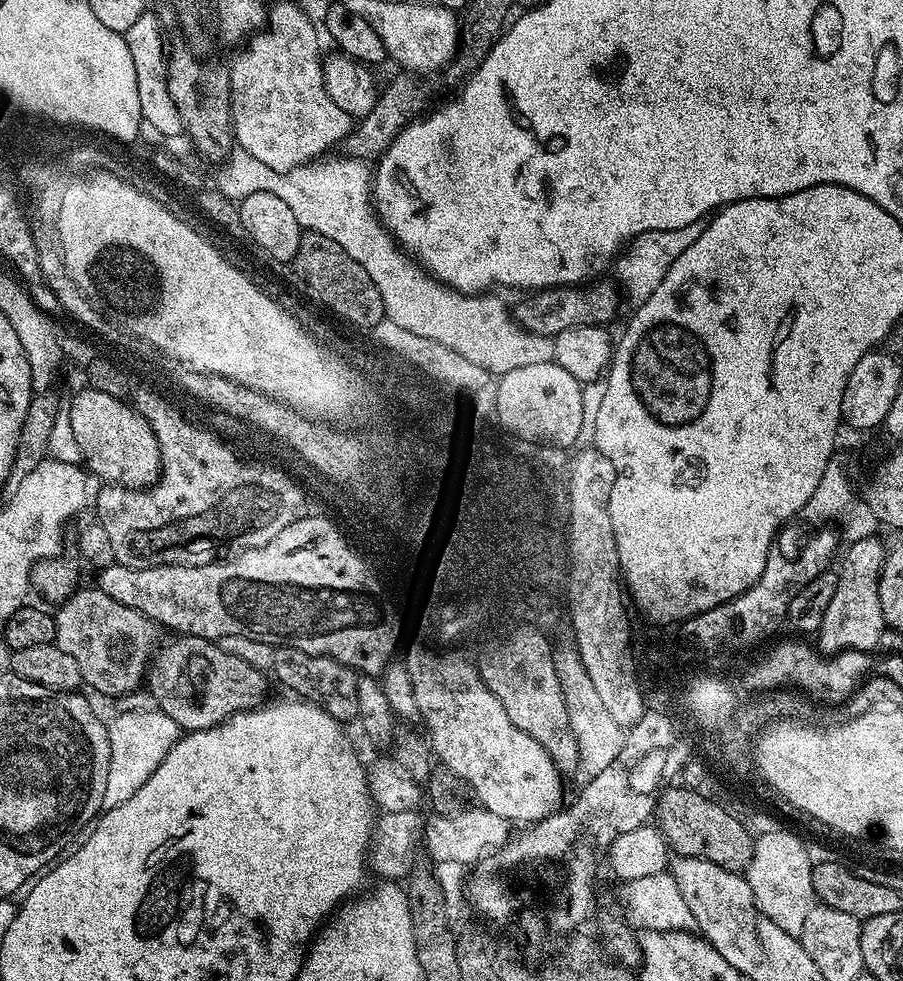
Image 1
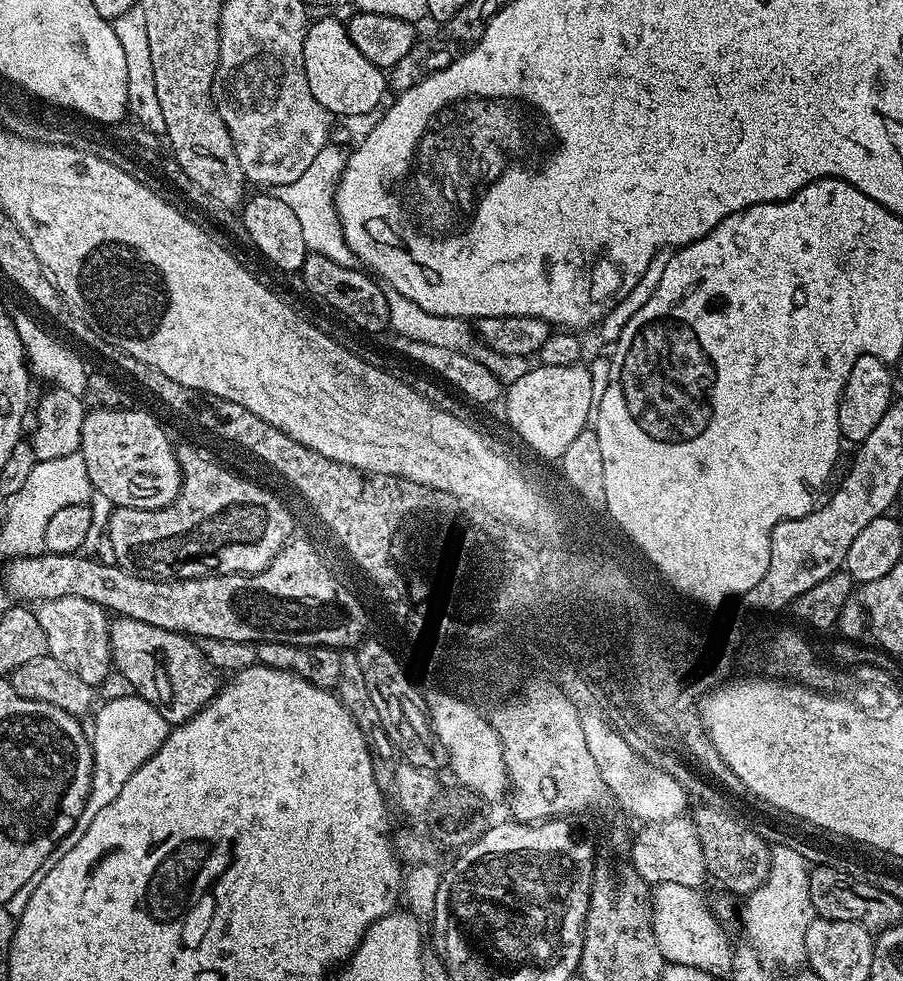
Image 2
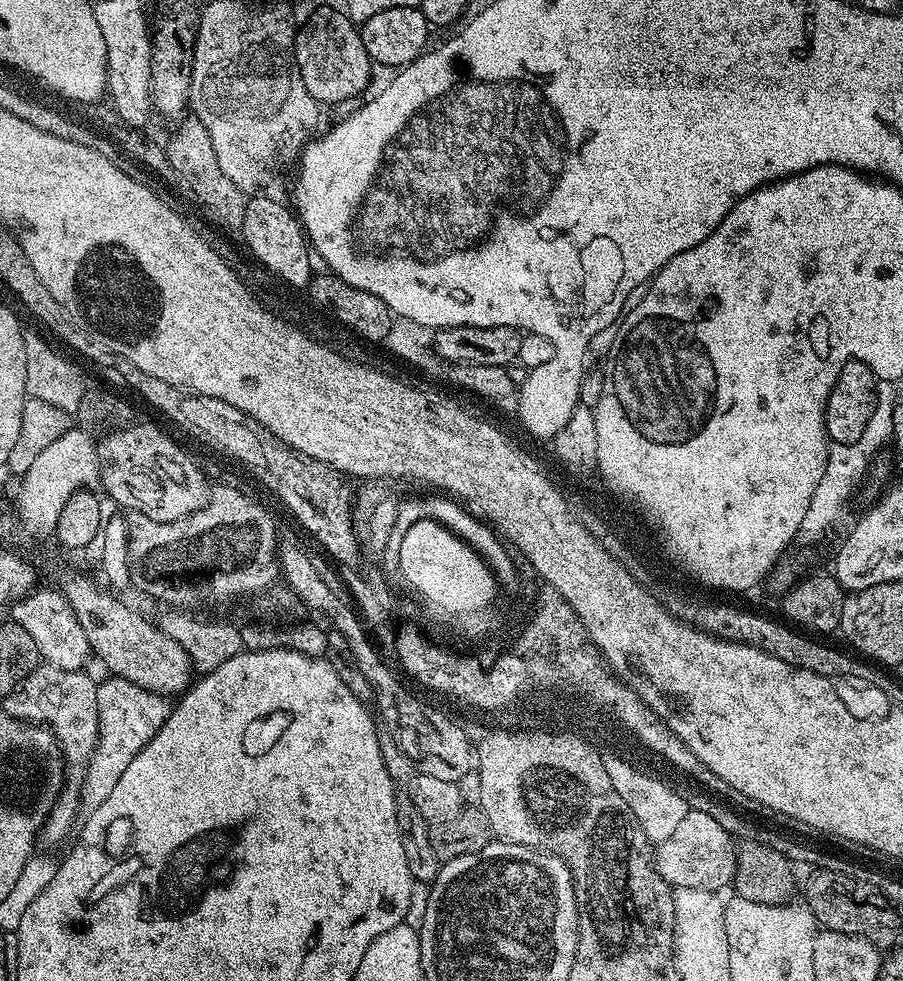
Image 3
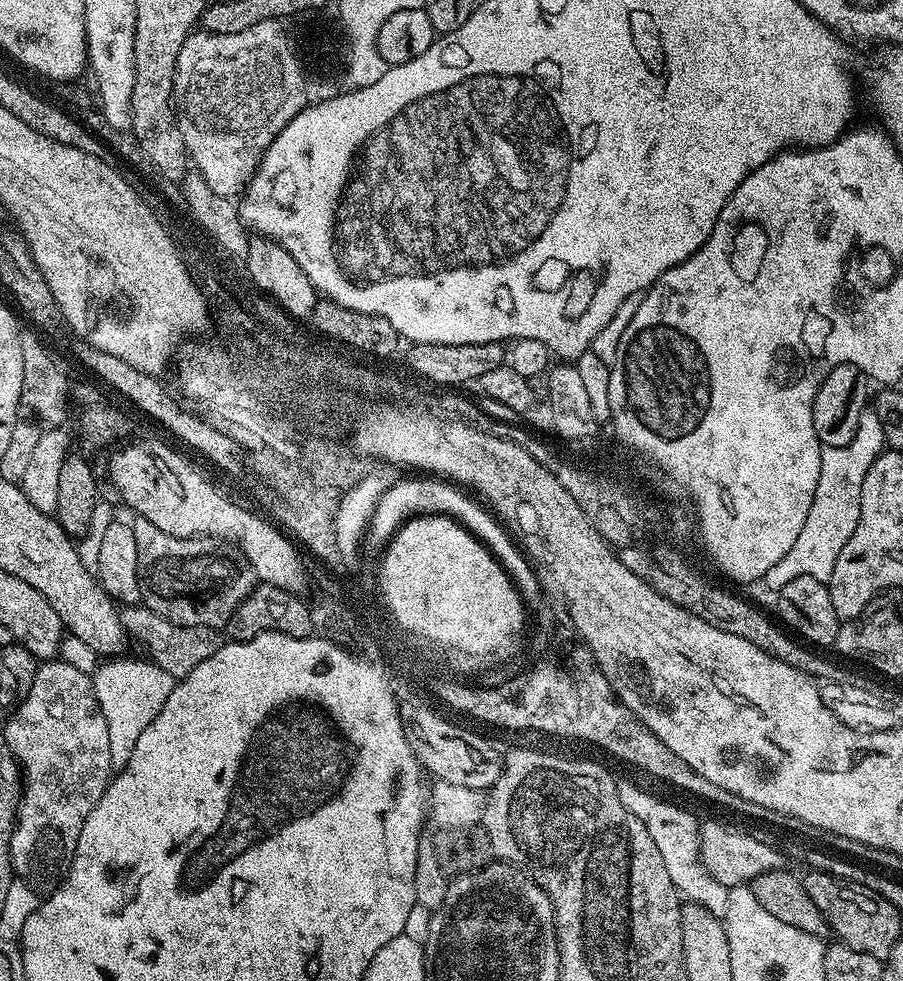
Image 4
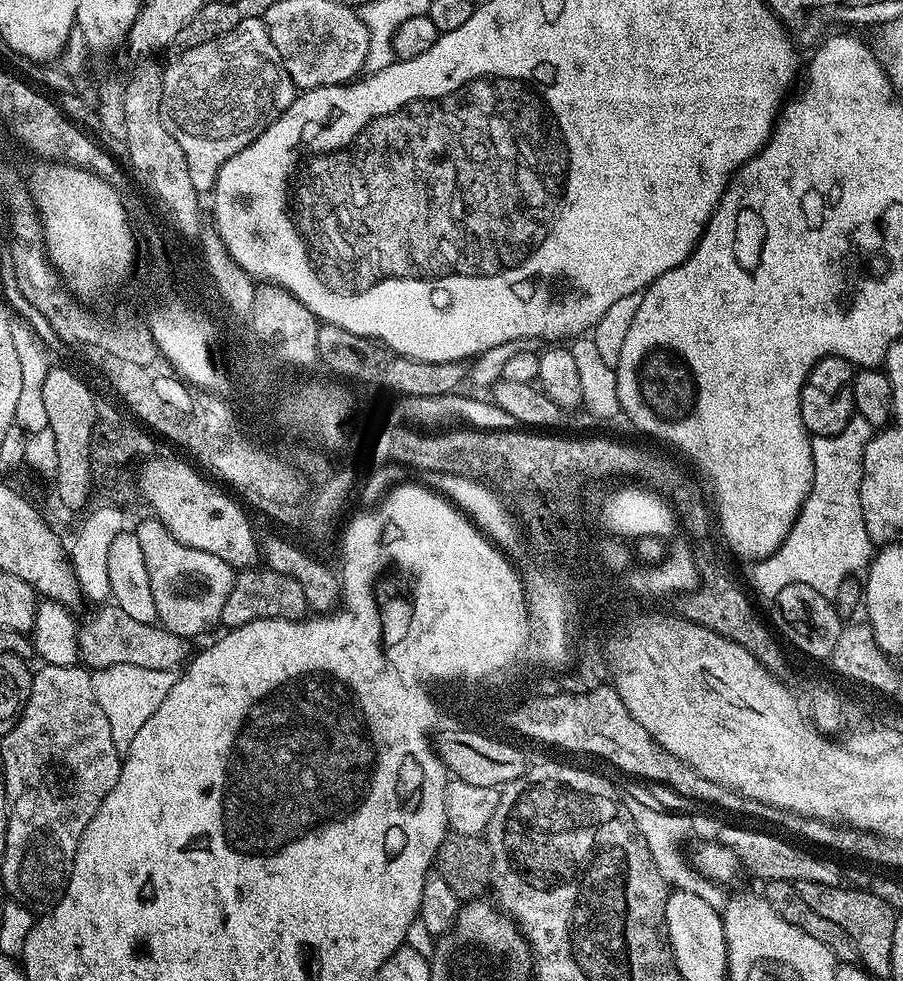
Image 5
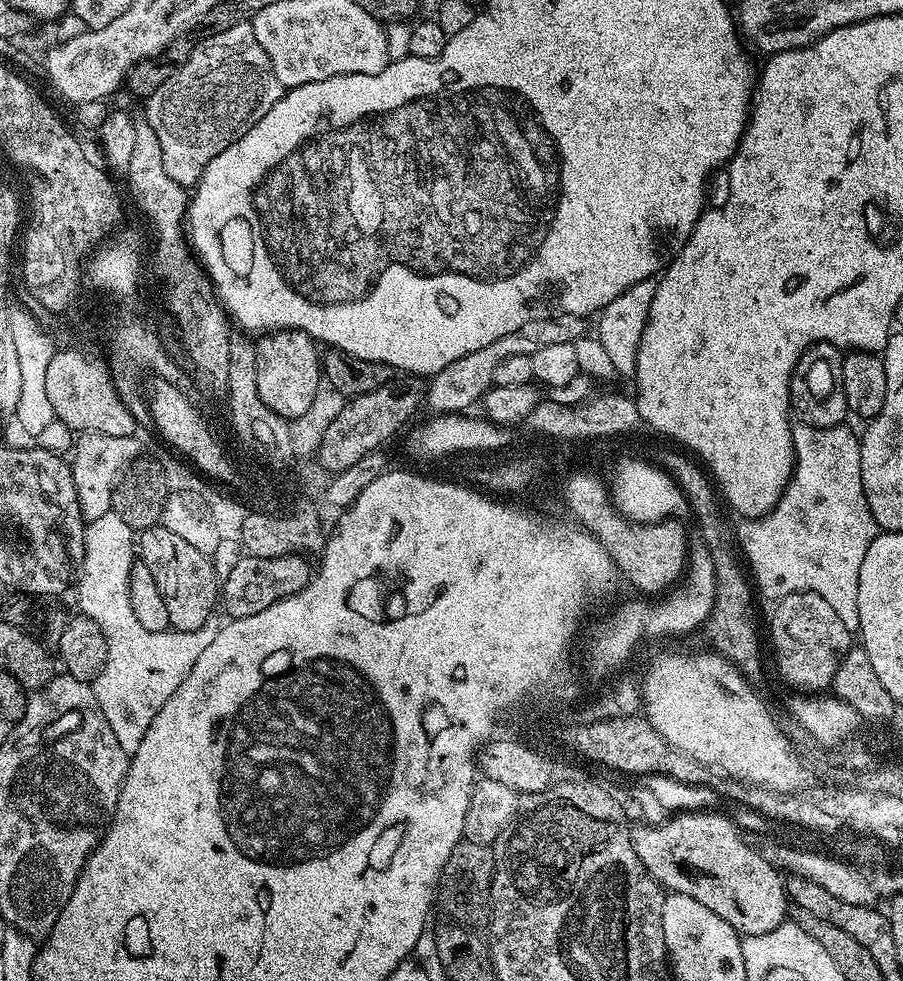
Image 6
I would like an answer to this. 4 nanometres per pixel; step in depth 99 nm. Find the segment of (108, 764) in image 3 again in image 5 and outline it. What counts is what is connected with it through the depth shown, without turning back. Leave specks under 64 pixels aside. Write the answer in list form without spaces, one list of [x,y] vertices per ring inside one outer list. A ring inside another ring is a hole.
[[[119,664],[92,672],[94,698],[98,698],[98,706],[102,706],[102,714],[110,722],[110,734],[114,734],[114,746],[121,752],[127,753],[130,742],[134,742],[134,734],[142,730],[146,718],[162,706],[162,698],[170,694],[170,686],[174,686],[177,673],[166,670],[148,670],[142,666]]]

